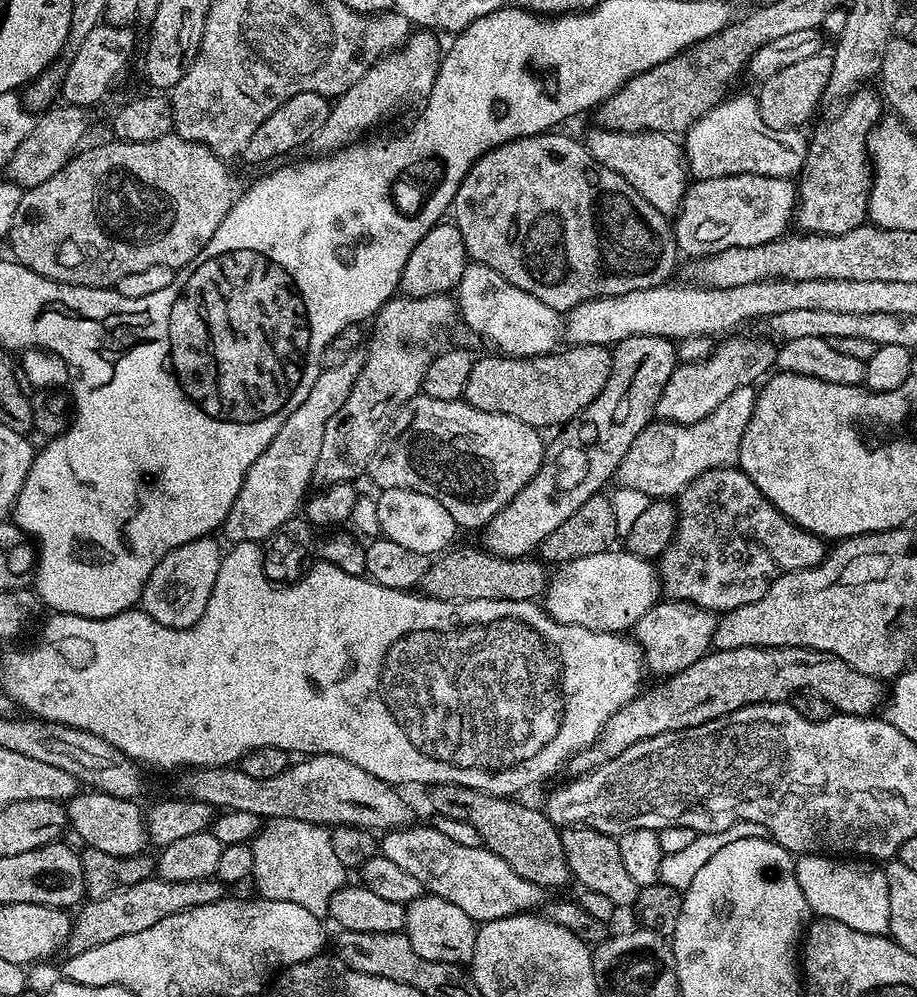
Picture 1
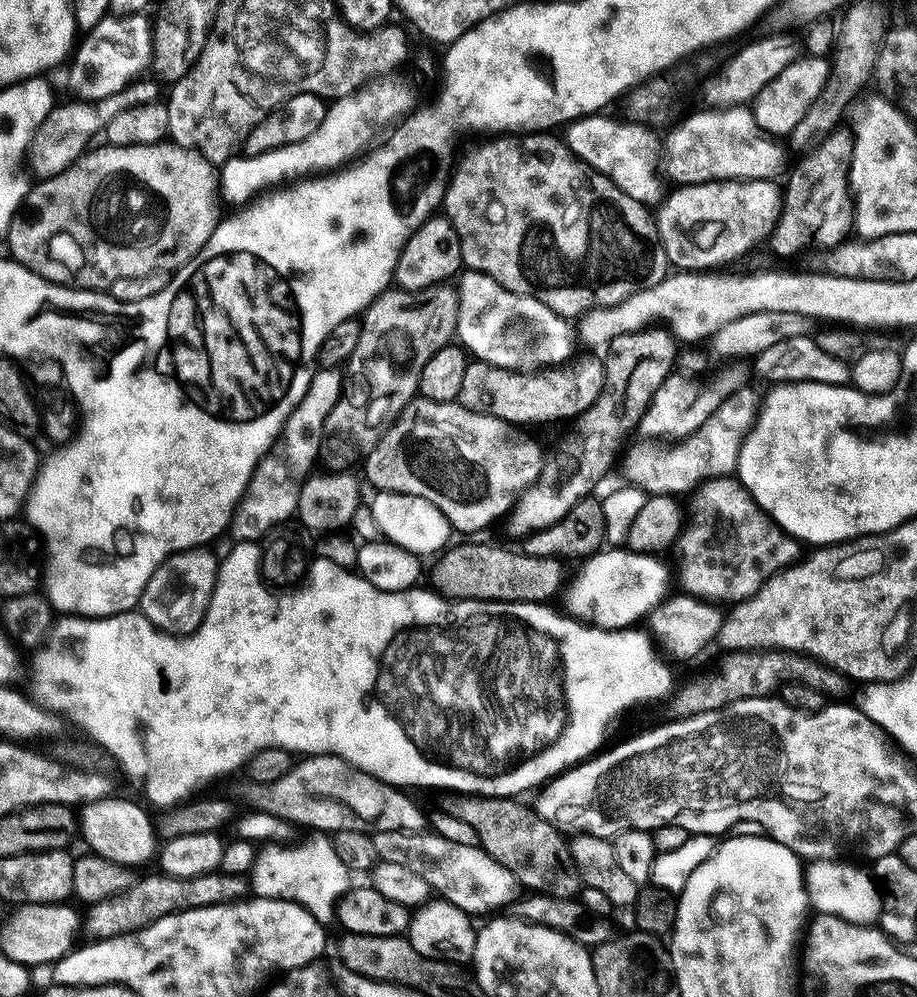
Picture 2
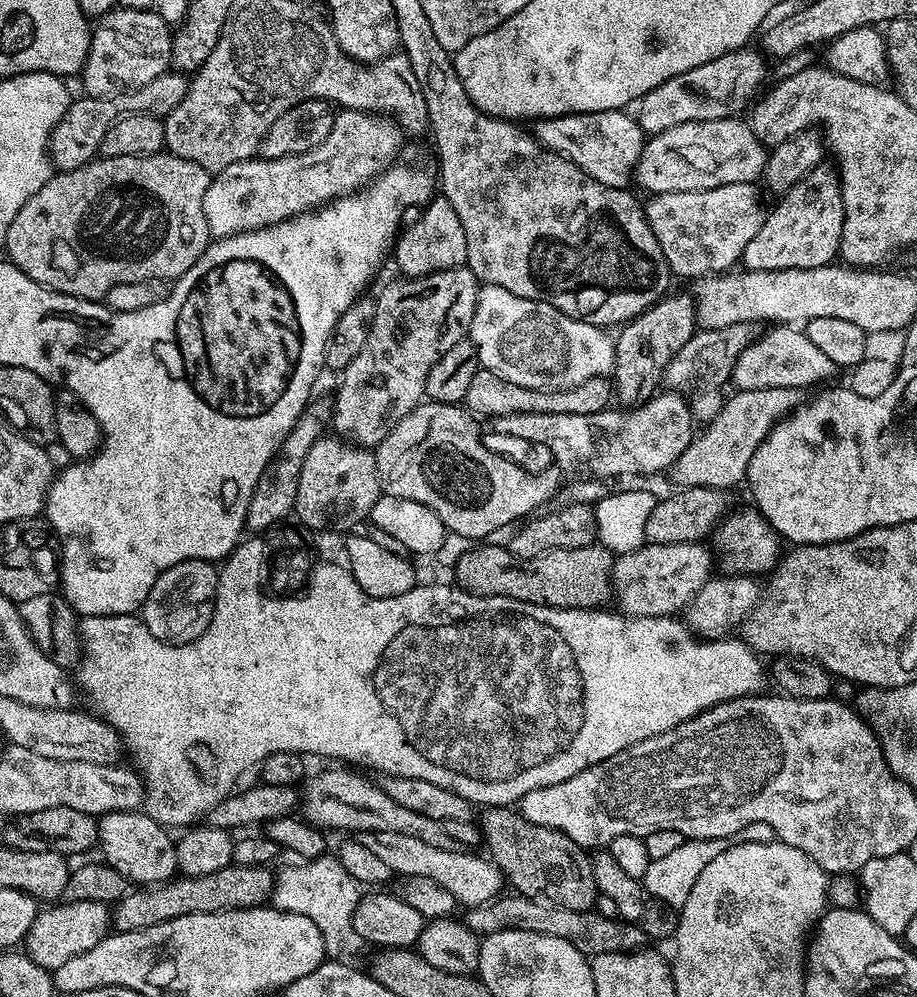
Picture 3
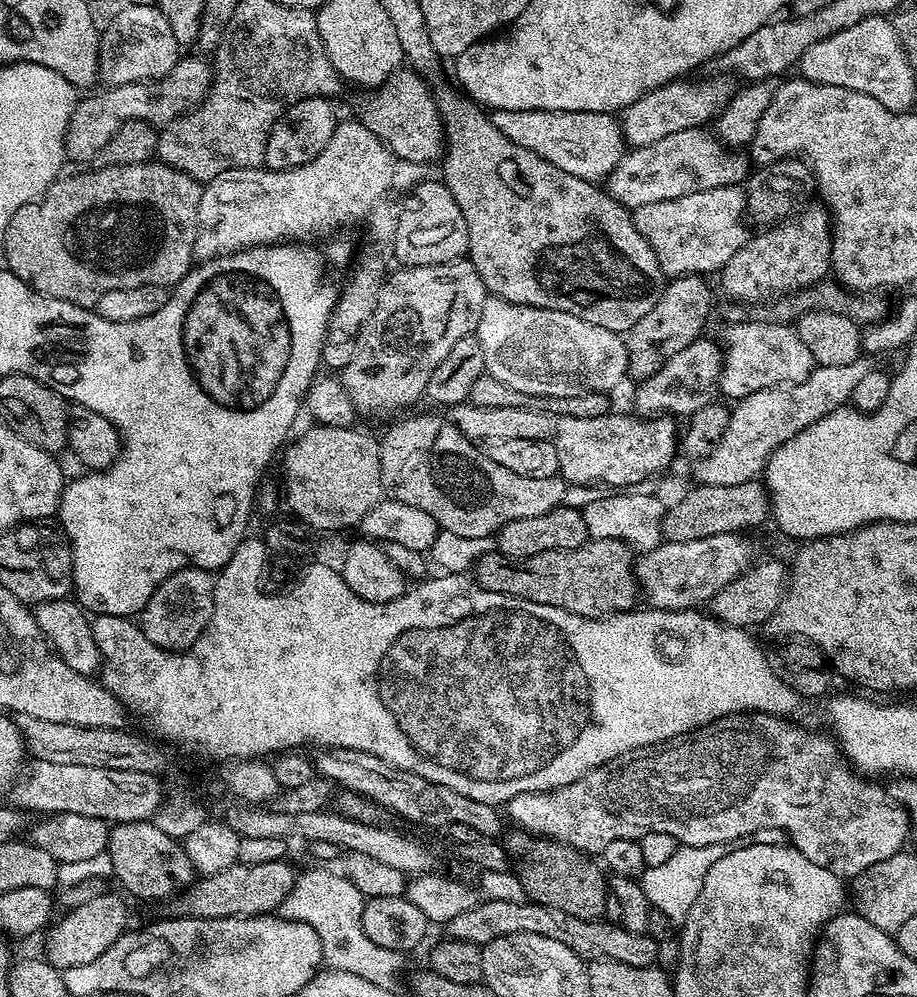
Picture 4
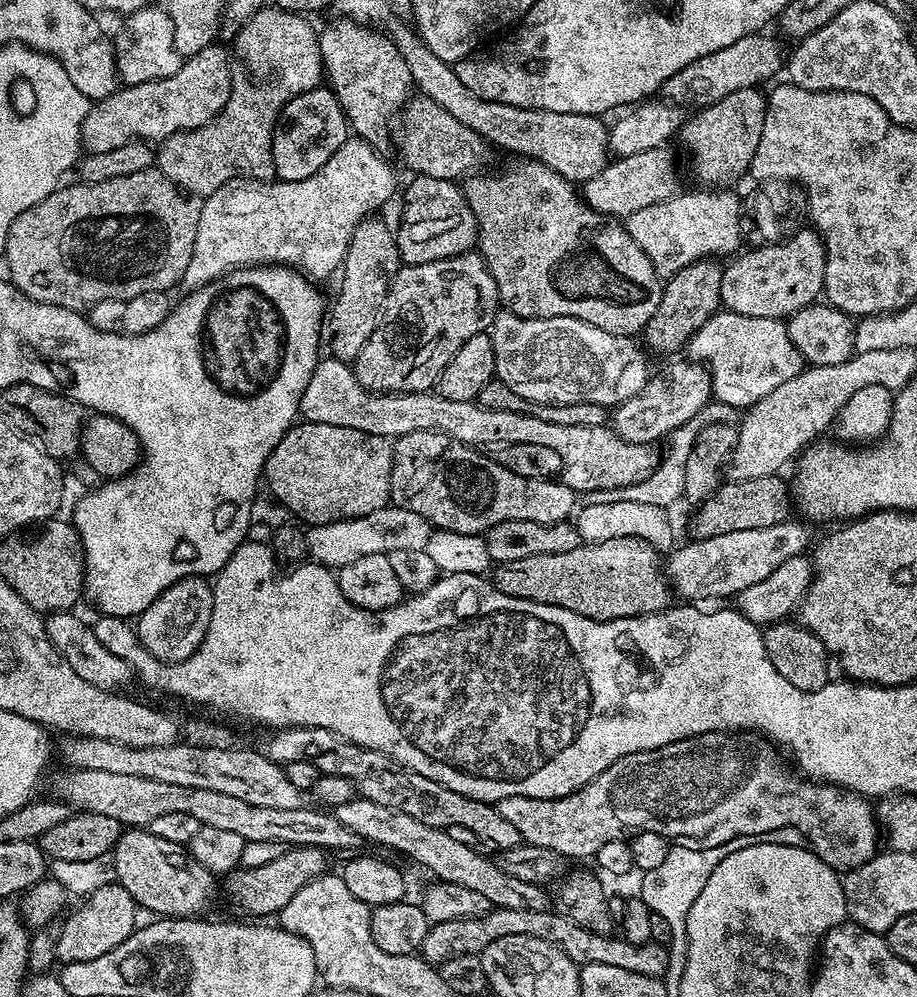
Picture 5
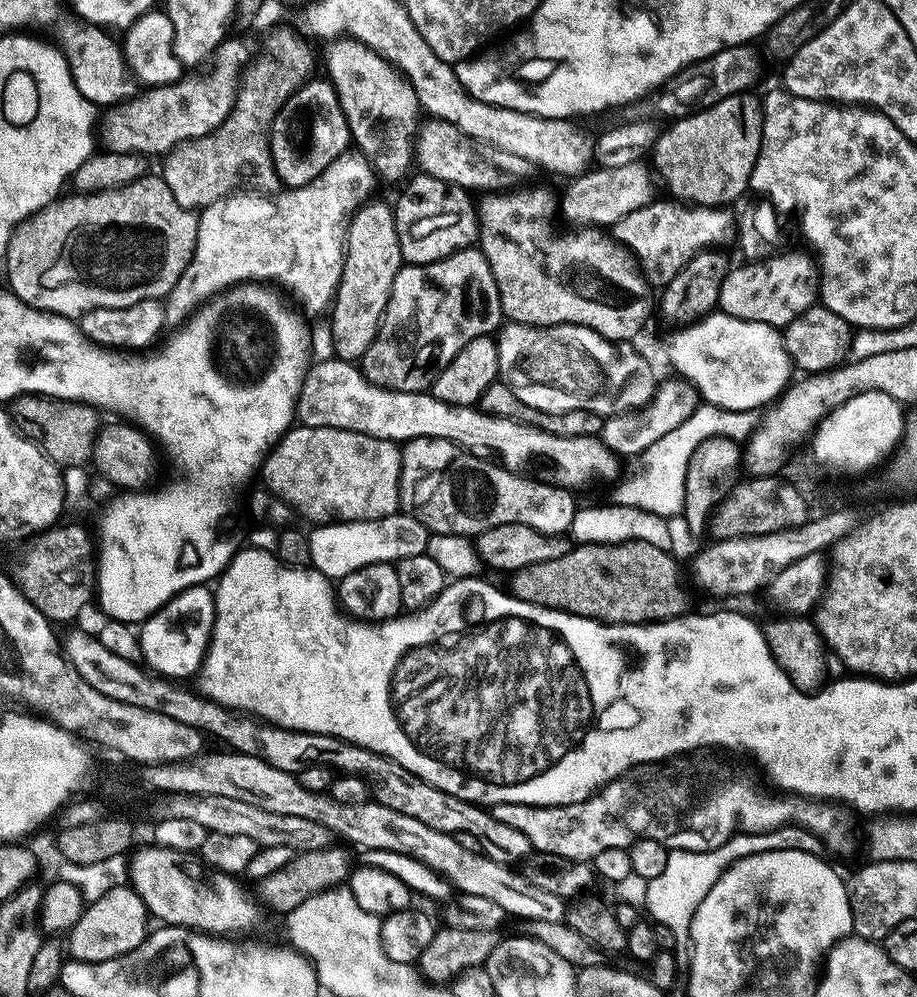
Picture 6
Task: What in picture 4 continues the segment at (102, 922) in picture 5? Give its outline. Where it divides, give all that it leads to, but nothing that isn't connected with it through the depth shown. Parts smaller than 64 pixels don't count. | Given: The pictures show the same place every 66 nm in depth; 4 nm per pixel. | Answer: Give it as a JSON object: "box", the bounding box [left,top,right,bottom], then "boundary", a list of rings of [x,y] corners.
{"box":[46,890,130,970],"boundary":[[[104,890],[100,896],[91,898],[85,905],[78,906],[72,911],[65,911],[61,915],[61,920],[57,919],[47,933],[47,936],[49,935],[48,953],[46,953],[48,963],[61,970],[86,966],[86,962],[94,962],[98,954],[106,954],[110,946],[117,944],[121,936],[125,935],[130,928],[128,908],[124,905],[125,897],[120,896]]]}

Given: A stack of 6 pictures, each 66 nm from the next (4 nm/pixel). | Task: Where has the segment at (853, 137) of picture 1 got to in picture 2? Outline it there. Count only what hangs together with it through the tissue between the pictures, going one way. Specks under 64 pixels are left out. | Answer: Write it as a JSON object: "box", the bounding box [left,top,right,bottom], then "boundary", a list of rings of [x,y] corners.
{"box":[770,130,854,256],"boundary":[[[836,130],[826,135],[806,155],[803,155],[796,169],[788,178],[788,185],[782,188],[782,207],[780,217],[774,226],[770,237],[770,245],[780,256],[792,256],[811,244],[820,248],[835,249],[836,245],[845,243],[854,228],[854,197],[849,187],[849,172],[851,170],[852,139],[851,135]]]}

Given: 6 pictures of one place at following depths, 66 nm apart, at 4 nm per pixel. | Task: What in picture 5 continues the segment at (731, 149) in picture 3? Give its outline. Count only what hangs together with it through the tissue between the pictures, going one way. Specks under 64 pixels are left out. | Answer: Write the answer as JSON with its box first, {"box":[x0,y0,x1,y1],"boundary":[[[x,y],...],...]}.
{"box":[582,147,681,218],"boundary":[[[663,147],[613,159],[594,178],[583,181],[582,199],[588,207],[609,218],[627,218],[642,206],[654,206],[677,195],[681,187],[676,168]]]}

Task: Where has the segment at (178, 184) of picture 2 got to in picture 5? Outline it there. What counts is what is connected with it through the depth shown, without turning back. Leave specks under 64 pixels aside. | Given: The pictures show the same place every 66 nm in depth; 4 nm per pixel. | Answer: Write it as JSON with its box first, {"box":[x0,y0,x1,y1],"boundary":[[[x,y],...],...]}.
{"box":[2,166,200,310],"boundary":[[[155,166],[146,170],[138,170],[134,174],[126,174],[93,184],[87,182],[75,183],[70,185],[69,188],[66,188],[66,186],[58,187],[44,201],[38,202],[33,208],[19,214],[18,218],[14,218],[14,222],[10,226],[6,250],[2,256],[3,259],[8,259],[9,274],[7,273],[7,275],[18,291],[43,304],[53,304],[73,310],[87,310],[98,302],[106,302],[110,299],[125,300],[147,292],[168,292],[172,290],[175,284],[179,285],[183,281],[186,266],[190,266],[190,258],[194,250],[194,238],[198,230],[198,218],[200,217],[200,204],[195,199],[189,198],[181,192],[176,184],[170,182],[170,178],[162,175],[160,169]]]}

